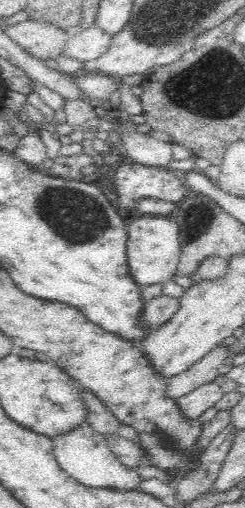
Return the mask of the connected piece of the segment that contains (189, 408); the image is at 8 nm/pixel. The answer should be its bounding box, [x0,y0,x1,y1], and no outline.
[176,382,224,420]

